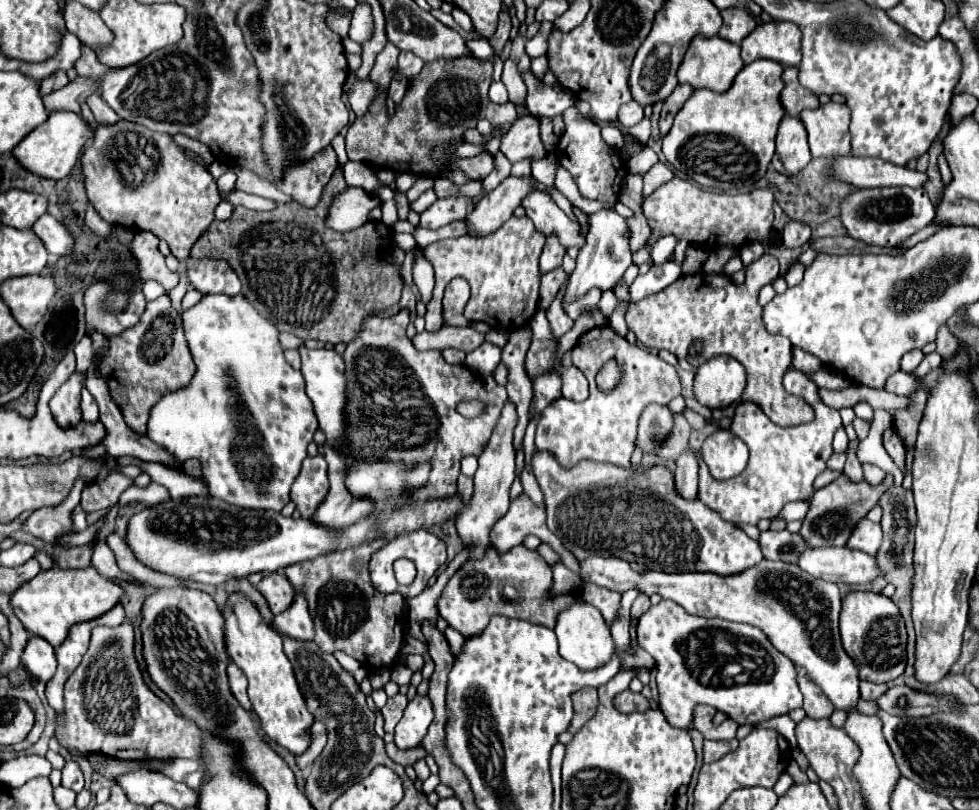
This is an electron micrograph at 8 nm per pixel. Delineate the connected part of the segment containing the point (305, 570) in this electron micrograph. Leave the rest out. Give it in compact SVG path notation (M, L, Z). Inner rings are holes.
M365 544L365 548L353 548L353 552L333 552L333 556L317 556L317 560L285 568L287 580L309 604L315 622L315 644L327 654L345 652L371 670L393 668L405 636L405 598L377 592L369 580L367 562L377 548L381 544Z

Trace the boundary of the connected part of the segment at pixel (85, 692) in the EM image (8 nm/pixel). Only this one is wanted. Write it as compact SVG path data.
M125 620L115 628L93 628L91 644L83 656L83 662L65 682L63 712L55 716L57 742L83 754L101 752L123 760L199 760L201 732L197 724L149 690L133 648L133 622Z

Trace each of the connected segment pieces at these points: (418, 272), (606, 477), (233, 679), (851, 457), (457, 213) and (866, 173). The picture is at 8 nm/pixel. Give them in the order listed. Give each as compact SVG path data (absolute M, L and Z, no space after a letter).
M421 250L417 252L417 260L413 266L413 280L421 292L421 300L423 304L429 302L431 294L433 294L433 268L431 264L421 256Z
M535 450L531 458L531 466L545 496L547 526L565 544L565 548L573 552L577 560L585 560L589 556L603 556L603 558L615 556L625 562L637 562L651 570L659 570L667 574L715 572L721 576L729 576L757 564L757 560L763 558L759 542L749 538L733 522L723 520L715 510L705 506L699 498L687 500L679 496L675 488L675 476L663 464L635 470L633 466L623 468L595 460L581 460L577 466L565 468L553 456L553 452Z
M231 662L229 668L227 668L227 676L229 676L229 688L231 688L233 696L237 698L237 702L245 710L251 710L251 702L247 698L247 680L245 680L245 674Z
M851 440L849 442L849 448L847 448L847 462L845 462L845 474L853 480L863 480L863 470L861 470L861 464L857 460L857 446L859 446L859 440Z
M447 196L443 200L437 200L421 214L419 226L435 230L455 220L465 220L465 216L473 212L473 208L475 208L475 200L469 196Z
M855 156L837 158L833 174L857 188L889 188L889 186L923 188L929 180L927 174L911 170L907 166L893 166L883 160Z

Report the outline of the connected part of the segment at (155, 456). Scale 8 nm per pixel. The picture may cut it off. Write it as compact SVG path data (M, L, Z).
M93 332L91 334L91 340L93 340L93 364L89 366L87 370L87 390L93 394L93 398L97 400L99 404L99 414L101 414L101 424L105 426L107 434L105 438L99 442L101 446L105 446L105 450L111 454L111 456L131 456L131 458L139 458L139 460L145 460L145 462L161 462L161 464L167 464L171 468L181 468L179 462L175 462L163 448L157 448L157 444L153 444L147 436L137 436L133 430L127 428L123 416L121 416L121 410L117 408L117 404L113 402L111 394L109 394L109 388L107 388L107 382L101 378L101 362L103 362L103 356L105 352L109 350L109 338L103 334L103 332Z

